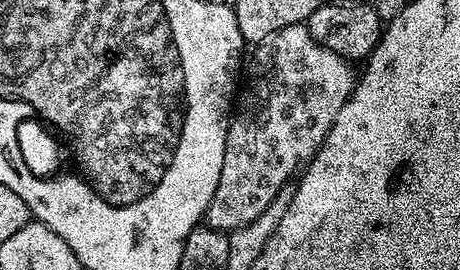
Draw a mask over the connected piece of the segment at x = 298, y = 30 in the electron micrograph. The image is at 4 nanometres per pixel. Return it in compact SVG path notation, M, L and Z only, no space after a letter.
M294 23L285 29L277 29L277 33L269 33L269 37L261 40L254 51L251 68L247 71L251 84L244 91L242 88L237 99L237 110L230 116L227 124L221 181L217 181L217 193L213 193L213 201L209 201L205 216L206 226L224 233L238 231L260 217L282 187L296 178L305 161L318 153L341 105L345 105L357 82L357 71L351 68L354 66L337 53L313 41L302 23Z

